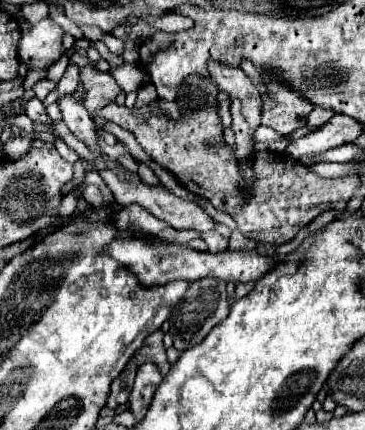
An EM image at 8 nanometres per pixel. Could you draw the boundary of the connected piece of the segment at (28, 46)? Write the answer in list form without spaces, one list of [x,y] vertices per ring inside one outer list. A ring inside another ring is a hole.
[[[51,18],[35,22],[31,32],[23,32],[18,55],[33,68],[51,66],[63,54],[61,36],[61,26],[57,26]]]

